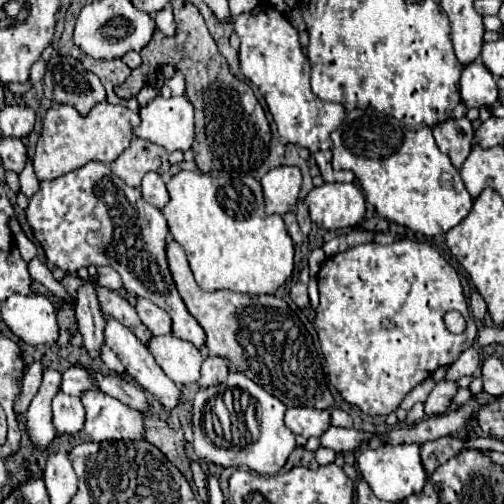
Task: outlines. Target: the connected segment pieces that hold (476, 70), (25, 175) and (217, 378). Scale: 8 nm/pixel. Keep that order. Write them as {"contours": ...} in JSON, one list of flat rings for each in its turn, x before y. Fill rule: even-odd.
{"contours":[[[475,59,461,73,461,99,467,107,487,107,497,101,497,85,489,69]],[[31,161,25,163,25,169,19,173,19,179,21,179,21,191,23,191,27,197,31,197,31,195,37,191,37,179,35,179,35,175,33,175,33,165,31,165]],[[207,357,201,365,201,379,197,381,201,387,211,387,223,383,227,375,227,363,221,357]]]}

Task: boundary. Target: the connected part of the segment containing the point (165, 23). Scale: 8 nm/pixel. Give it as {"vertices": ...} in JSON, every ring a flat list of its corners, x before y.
{"vertices":[[167,3,159,13,155,13,155,25,157,29,161,29,165,35,173,35,175,31,175,21,173,21,173,13,171,13,171,5]]}

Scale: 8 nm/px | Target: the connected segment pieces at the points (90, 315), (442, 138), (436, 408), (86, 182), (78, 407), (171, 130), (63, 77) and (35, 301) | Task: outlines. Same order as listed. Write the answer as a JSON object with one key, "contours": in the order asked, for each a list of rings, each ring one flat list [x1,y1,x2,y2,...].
{"contours":[[[87,281,79,287,75,297,75,317,83,335,83,347,91,357,99,355,103,345,103,313,95,293,95,281]],[[467,117,463,119,447,119,433,127,433,135,437,141,437,147,449,155,455,169,463,165,467,159,471,147,473,147,473,127]],[[441,379,437,381,437,385,433,387,431,395,425,401,425,415,433,417,433,415,445,415,449,411,449,407,453,405,453,397,459,391,455,381,447,381]],[[89,161,63,177,43,181,25,213,47,263,69,273,89,265,113,267,129,293,153,301,171,315,173,335,177,339,189,341,199,351,205,347,205,331,187,311,169,275,165,259,169,229,163,213,147,203,137,189,125,185,111,173,105,163]],[[57,393,53,397,53,427,57,433,77,433,85,423,85,409,79,397]],[[161,93,155,95,145,107,139,111,141,123,133,127,133,135,145,141,151,141,155,145,165,147,169,153,171,151,187,151,193,143,193,129,195,129,195,119,193,119,193,105,185,95,181,97,163,97]],[[53,55,47,61,47,71,43,79,45,95,55,103,69,103,81,115,87,115,93,105,105,101,105,87,87,71,79,59]],[[11,295,1,315,5,325,29,345,51,345,59,339,55,307,41,295]]]}

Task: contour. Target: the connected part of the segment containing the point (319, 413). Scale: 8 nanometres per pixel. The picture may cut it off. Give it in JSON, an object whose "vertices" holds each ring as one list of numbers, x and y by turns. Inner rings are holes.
{"vertices":[[291,407,285,413,285,425,303,437,319,437,331,427,331,413,327,409]]}

